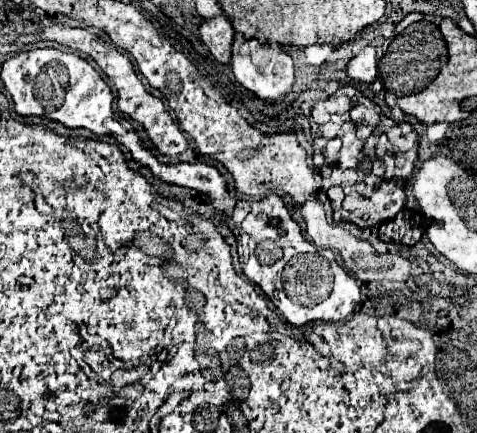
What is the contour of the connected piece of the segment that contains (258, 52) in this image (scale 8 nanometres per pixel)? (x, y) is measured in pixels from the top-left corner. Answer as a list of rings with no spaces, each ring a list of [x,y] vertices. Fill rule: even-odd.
[[[237,38],[233,42],[231,70],[243,88],[251,90],[255,96],[259,96],[267,102],[275,102],[283,94],[291,92],[291,84],[293,84],[293,60],[291,60],[291,56],[285,52],[275,54],[267,44],[259,44],[259,40],[255,40],[255,38],[251,38],[251,40]]]

